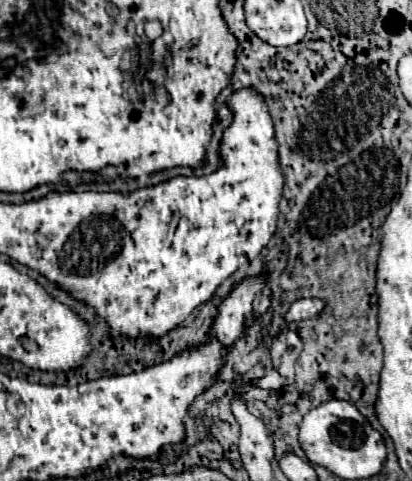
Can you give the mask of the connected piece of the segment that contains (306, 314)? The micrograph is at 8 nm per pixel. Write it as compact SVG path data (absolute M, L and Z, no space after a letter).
M307 298L307 300L297 300L291 304L285 320L287 322L299 322L299 320L311 320L317 318L325 308L325 300L319 298Z

